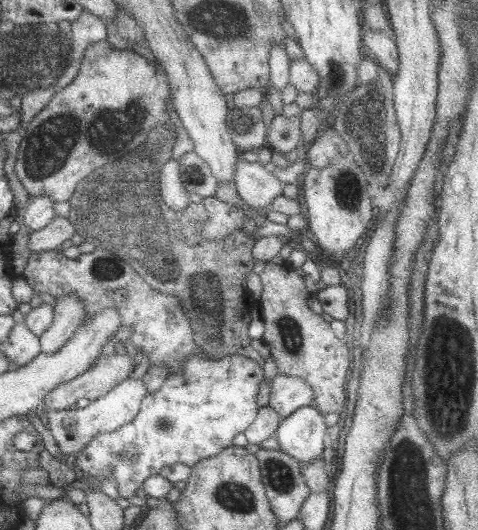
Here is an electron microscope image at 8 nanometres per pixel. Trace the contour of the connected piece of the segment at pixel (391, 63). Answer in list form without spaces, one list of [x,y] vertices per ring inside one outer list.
[[[364,29],[363,46],[388,72],[396,75],[399,71],[399,50],[394,35],[389,31]]]

